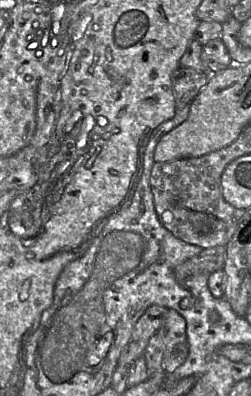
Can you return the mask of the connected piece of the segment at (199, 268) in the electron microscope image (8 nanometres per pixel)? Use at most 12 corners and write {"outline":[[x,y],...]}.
{"outline":[[226,246],[203,249],[176,266],[184,283],[198,274],[223,269]]}

